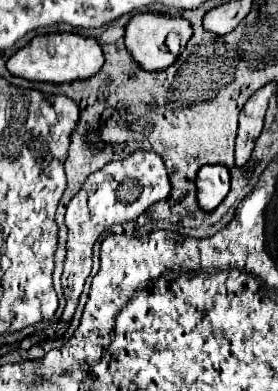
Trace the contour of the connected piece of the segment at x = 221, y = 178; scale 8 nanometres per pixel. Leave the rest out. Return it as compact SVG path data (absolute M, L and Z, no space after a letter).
M207 164L197 174L197 200L207 212L215 210L229 192L229 170L221 164Z

